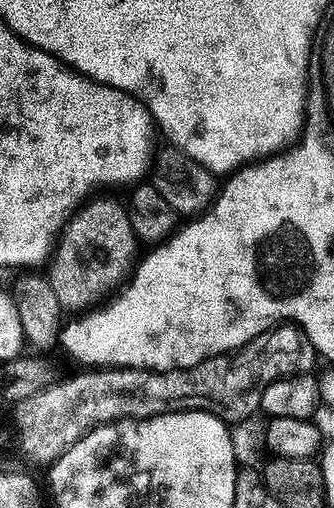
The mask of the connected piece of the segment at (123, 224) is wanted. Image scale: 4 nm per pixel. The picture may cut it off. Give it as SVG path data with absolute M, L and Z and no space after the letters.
M97 199L87 202L74 212L69 222L62 228L62 234L58 237L48 263L48 268L50 267L48 278L52 289L56 292L56 301L60 301L60 305L67 312L82 313L87 309L97 308L105 295L113 296L129 280L140 255L140 250L138 251L140 243L134 237L129 210L123 204L121 207L114 199Z

